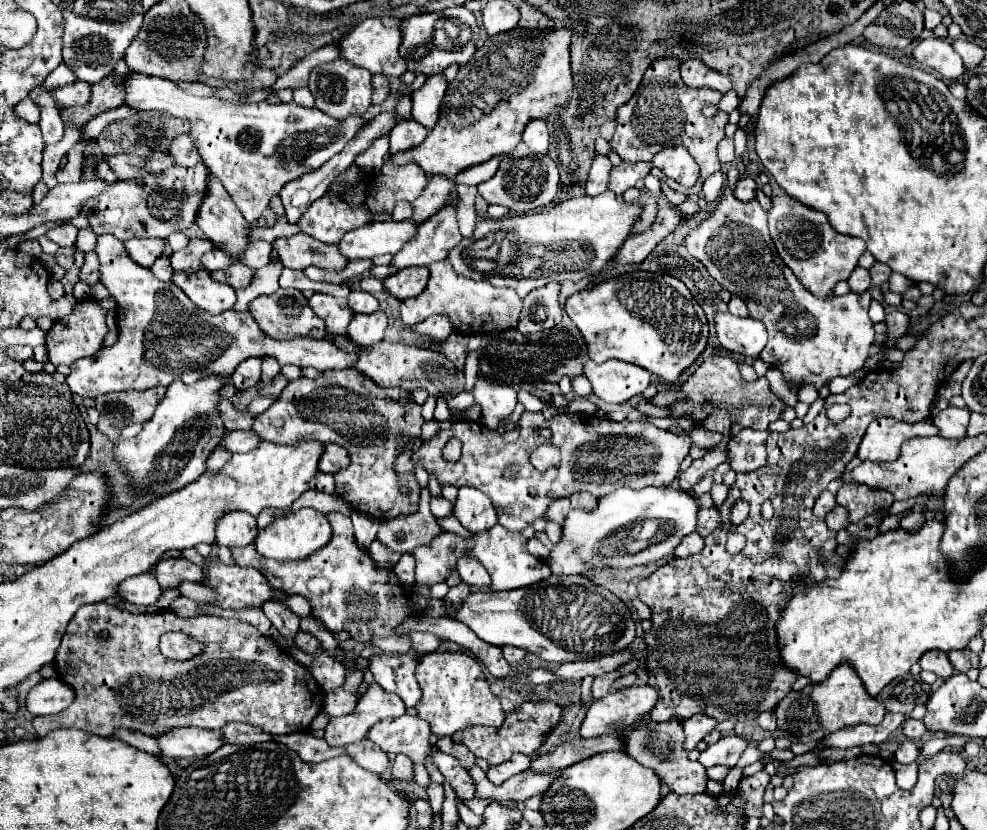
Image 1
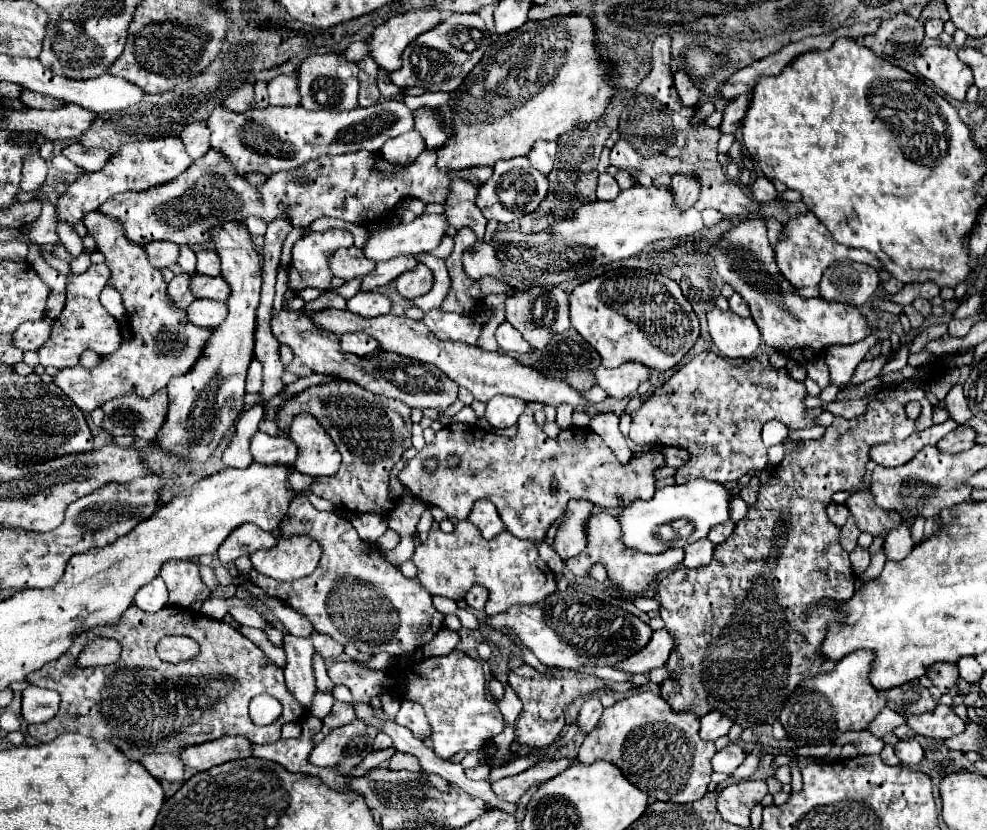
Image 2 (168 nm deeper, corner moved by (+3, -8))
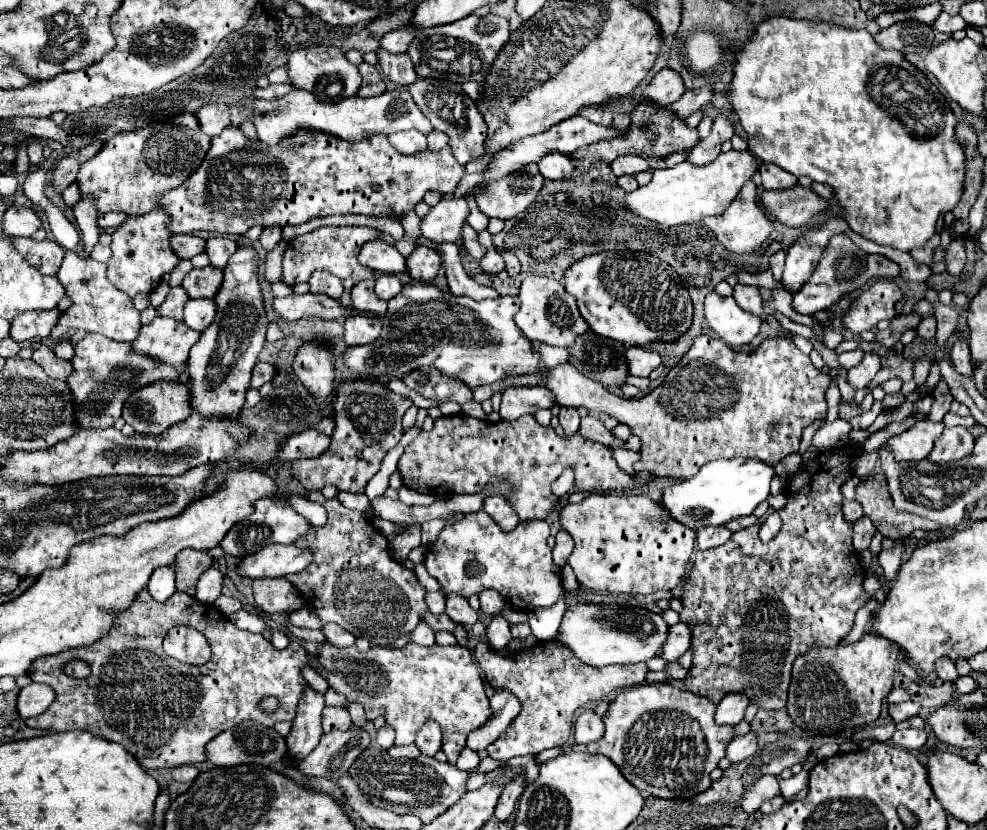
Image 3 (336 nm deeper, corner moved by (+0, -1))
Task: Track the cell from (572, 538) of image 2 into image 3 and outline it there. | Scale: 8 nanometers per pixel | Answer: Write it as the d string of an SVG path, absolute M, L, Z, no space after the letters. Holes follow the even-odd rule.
M560 530L560 532L556 534L556 546L554 546L554 564L562 568L562 566L566 564L566 560L568 560L568 556L572 554L572 548L574 548L572 538L568 536L568 532Z

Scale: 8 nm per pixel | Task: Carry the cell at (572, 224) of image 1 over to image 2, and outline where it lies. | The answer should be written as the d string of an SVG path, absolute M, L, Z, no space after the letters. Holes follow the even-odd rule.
M631 187L627 191L621 191L613 201L591 201L577 209L577 213L571 219L563 219L549 229L541 233L519 233L519 231L495 231L491 241L479 239L471 245L471 251L467 249L463 253L463 271L469 279L479 281L483 277L501 279L501 283L507 283L511 289L521 291L529 287L563 287L563 289L575 289L577 285L593 279L593 271L599 267L609 267L615 261L629 259L631 255L637 255L645 245L657 241L657 239L675 239L693 235L703 229L703 219L697 209L689 209L687 213L677 213L673 209L671 189L669 187Z

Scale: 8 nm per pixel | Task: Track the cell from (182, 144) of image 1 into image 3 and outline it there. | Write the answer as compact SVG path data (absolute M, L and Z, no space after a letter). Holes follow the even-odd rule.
M208 104L196 112L200 128L208 136L218 136L228 126L228 104Z

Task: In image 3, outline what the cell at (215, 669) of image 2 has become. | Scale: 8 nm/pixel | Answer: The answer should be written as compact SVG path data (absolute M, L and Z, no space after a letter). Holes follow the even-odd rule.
M144 588L136 594L136 600L118 614L116 624L100 638L96 644L86 648L76 648L60 652L56 656L42 656L30 664L28 676L32 682L48 684L56 690L56 702L40 716L30 718L26 724L30 728L68 732L68 730L88 730L96 736L122 744L144 768L176 768L182 764L206 762L206 744L214 740L220 732L234 728L242 720L256 720L264 726L274 726L280 720L294 720L300 696L304 694L302 668L308 664L308 652L300 642L290 642L288 648L276 650L262 634L246 632L236 628L224 614L214 606L202 604L184 592L174 592L166 602L152 600L150 592ZM174 626L188 626L206 636L212 648L212 656L204 666L182 664L162 650L162 640L166 632ZM72 660L88 662L92 674L88 678L72 678L64 672L64 666ZM266 696L278 698L278 708L274 712L264 712L260 700Z

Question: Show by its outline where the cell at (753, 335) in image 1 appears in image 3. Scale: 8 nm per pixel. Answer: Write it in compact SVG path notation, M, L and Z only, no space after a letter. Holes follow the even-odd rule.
M710 292L704 300L704 314L710 328L734 348L748 344L760 330L760 318L744 312L732 296Z

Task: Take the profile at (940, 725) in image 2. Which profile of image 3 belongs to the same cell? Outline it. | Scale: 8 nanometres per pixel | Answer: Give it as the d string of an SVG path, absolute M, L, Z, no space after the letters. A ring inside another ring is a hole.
M902 702L902 704L896 704L896 706L888 706L888 716L894 722L908 720L908 718L916 716L918 712L920 712L920 704L918 702Z

